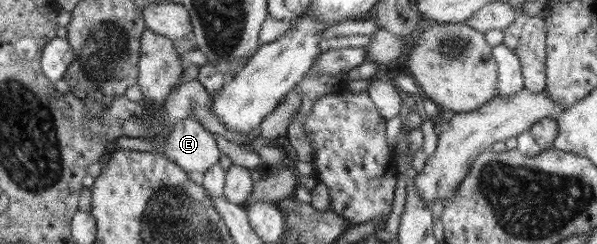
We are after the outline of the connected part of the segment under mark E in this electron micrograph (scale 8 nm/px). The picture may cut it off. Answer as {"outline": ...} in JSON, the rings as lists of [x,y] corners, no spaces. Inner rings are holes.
{"outline":[[[186,118],[182,122],[178,122],[176,126],[172,127],[172,131],[167,134],[167,137],[160,144],[156,141],[148,141],[145,138],[130,138],[119,137],[110,144],[113,150],[136,150],[136,152],[150,152],[150,153],[163,153],[169,160],[176,162],[186,173],[190,174],[192,178],[199,178],[213,165],[219,164],[220,153],[217,143],[215,142],[214,135],[206,131],[196,118]]]}

